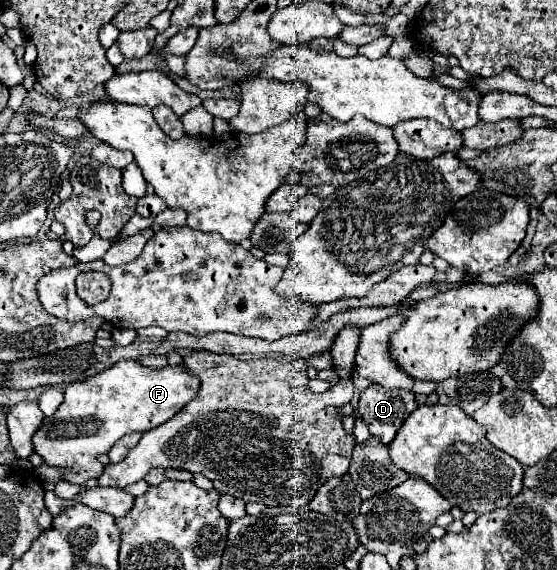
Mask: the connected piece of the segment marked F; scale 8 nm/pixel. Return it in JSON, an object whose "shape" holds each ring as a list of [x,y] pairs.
{"shape":[[[123,359],[103,373],[65,387],[63,403],[53,417],[45,417],[41,429],[37,429],[33,451],[45,465],[63,469],[63,481],[85,485],[89,479],[98,479],[103,472],[103,466],[97,461],[99,453],[107,453],[127,433],[145,433],[169,421],[197,395],[197,389],[197,377],[187,373],[183,365],[149,369],[139,361]]]}

